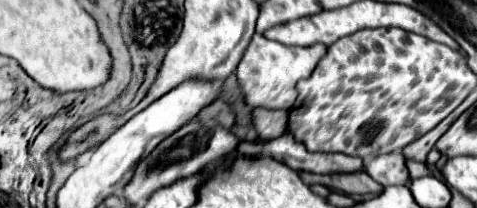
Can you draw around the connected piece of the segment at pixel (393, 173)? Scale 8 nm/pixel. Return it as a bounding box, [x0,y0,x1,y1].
[364,151,408,185]

